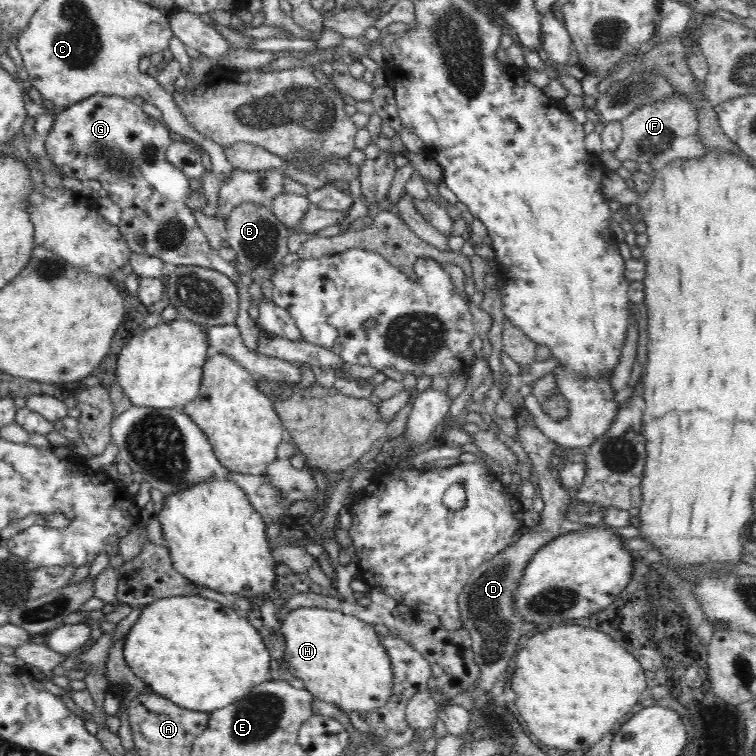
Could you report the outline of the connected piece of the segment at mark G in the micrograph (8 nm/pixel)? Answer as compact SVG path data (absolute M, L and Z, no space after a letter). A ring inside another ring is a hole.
M95 94L88 99L73 103L55 114L56 122L46 140L46 151L52 163L64 177L78 178L87 184L90 180L100 181L108 197L121 209L119 229L129 250L138 254L148 254L160 258L164 263L180 266L210 268L230 277L232 282L239 280L236 266L220 258L218 250L208 243L208 238L194 219L192 209L187 205L191 194L190 179L174 169L166 159L166 152L175 139L164 122L156 121L122 96Z

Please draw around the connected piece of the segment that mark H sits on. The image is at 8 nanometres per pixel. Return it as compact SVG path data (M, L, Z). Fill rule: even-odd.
M296 608L292 610L290 614L282 613L282 635L286 639L286 650L285 659L288 662L288 669L294 678L302 679L305 683L305 688L312 693L314 699L320 699L328 703L332 703L338 707L338 709L344 711L344 713L350 714L351 712L361 713L370 712L375 708L380 708L382 705L387 703L387 700L392 694L392 689L394 687L394 673L392 673L392 662L386 649L380 643L381 637L376 633L373 626L364 623L362 620L358 620L355 616L348 614L343 614L338 610L327 610L326 608Z

